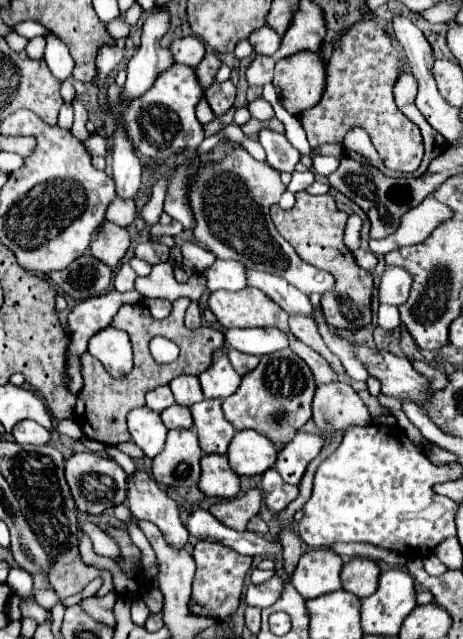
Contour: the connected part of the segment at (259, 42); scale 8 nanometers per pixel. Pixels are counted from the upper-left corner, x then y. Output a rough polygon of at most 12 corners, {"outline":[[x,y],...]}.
{"outline":[[269,25],[249,35],[259,55],[273,55],[283,37]]}

